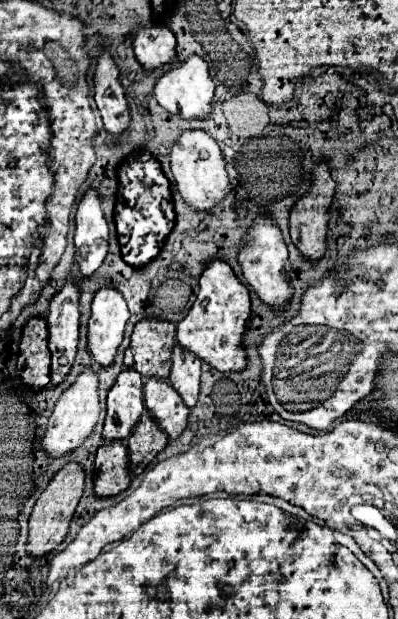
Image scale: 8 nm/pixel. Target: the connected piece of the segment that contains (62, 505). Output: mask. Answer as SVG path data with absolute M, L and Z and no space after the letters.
M75 462L67 464L63 470L59 470L53 476L49 486L37 498L37 504L33 506L33 512L29 516L29 538L27 538L27 546L25 546L25 552L29 552L29 556L41 558L41 556L53 552L65 540L65 536L69 532L71 518L77 508L77 502L83 494L83 486L85 486L85 472Z

